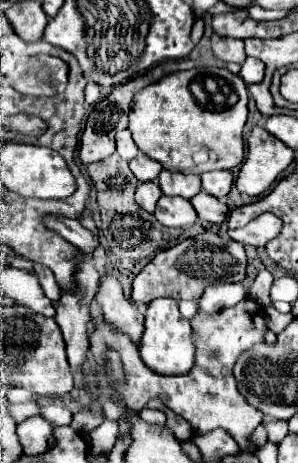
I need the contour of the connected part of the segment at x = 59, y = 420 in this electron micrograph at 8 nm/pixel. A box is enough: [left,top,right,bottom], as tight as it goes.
[40,404,72,426]

